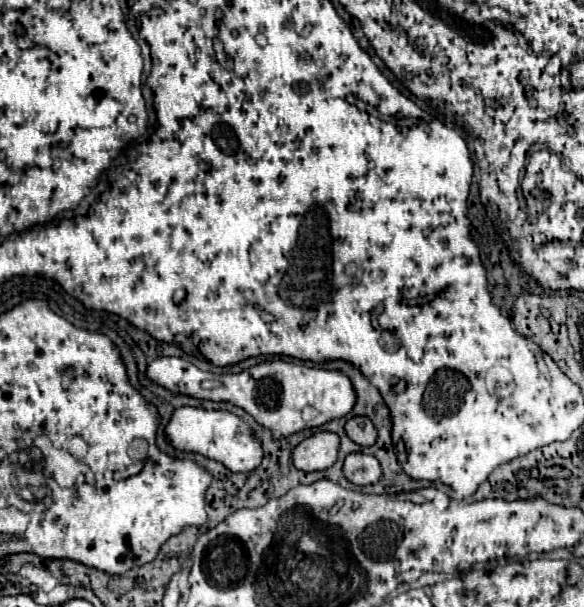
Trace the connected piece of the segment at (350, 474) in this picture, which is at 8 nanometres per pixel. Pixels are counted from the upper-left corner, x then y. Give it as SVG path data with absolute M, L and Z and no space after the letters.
M352 452L344 460L344 476L356 486L366 486L380 480L382 468L380 468L380 462L372 454Z

